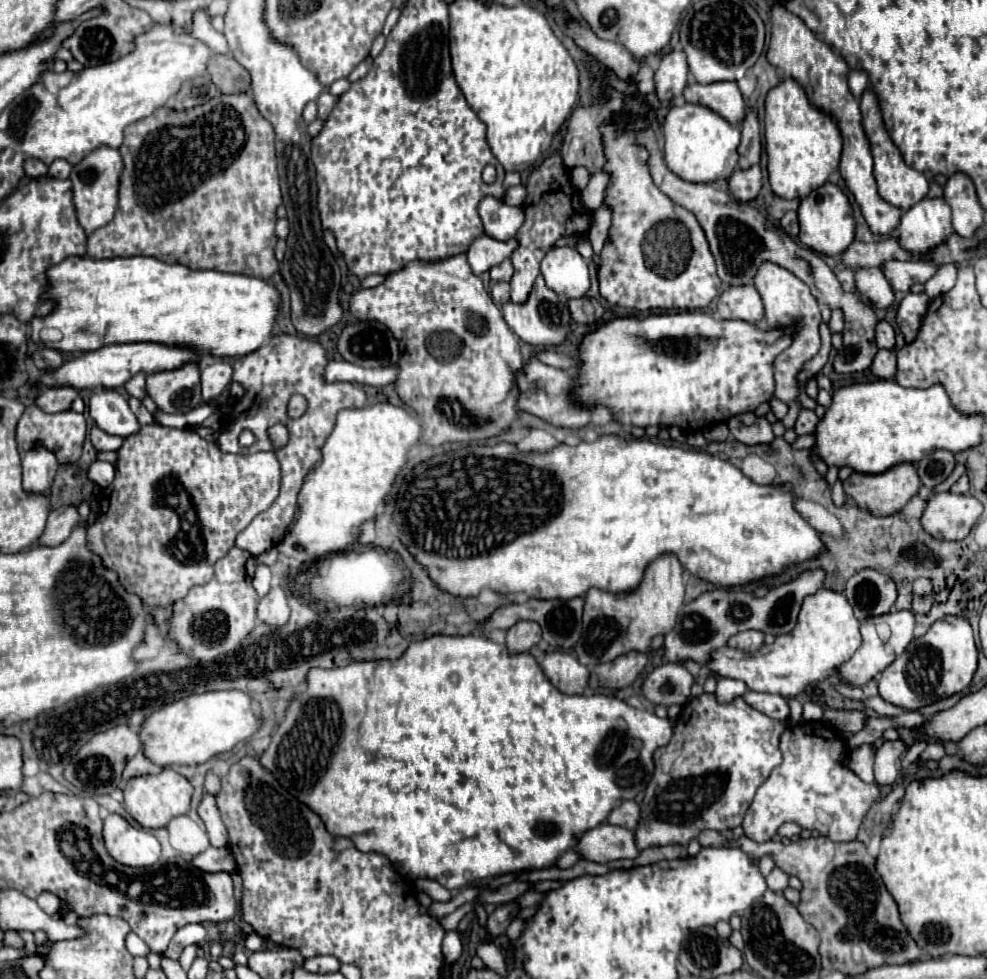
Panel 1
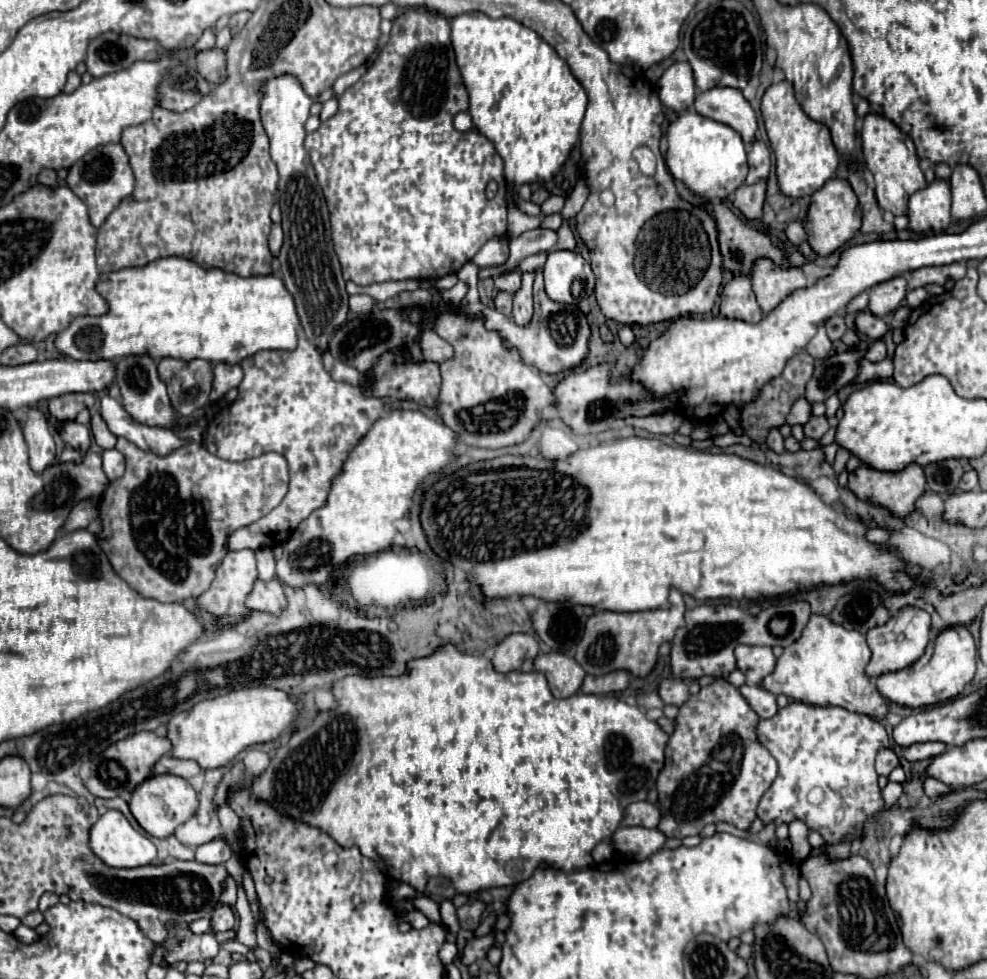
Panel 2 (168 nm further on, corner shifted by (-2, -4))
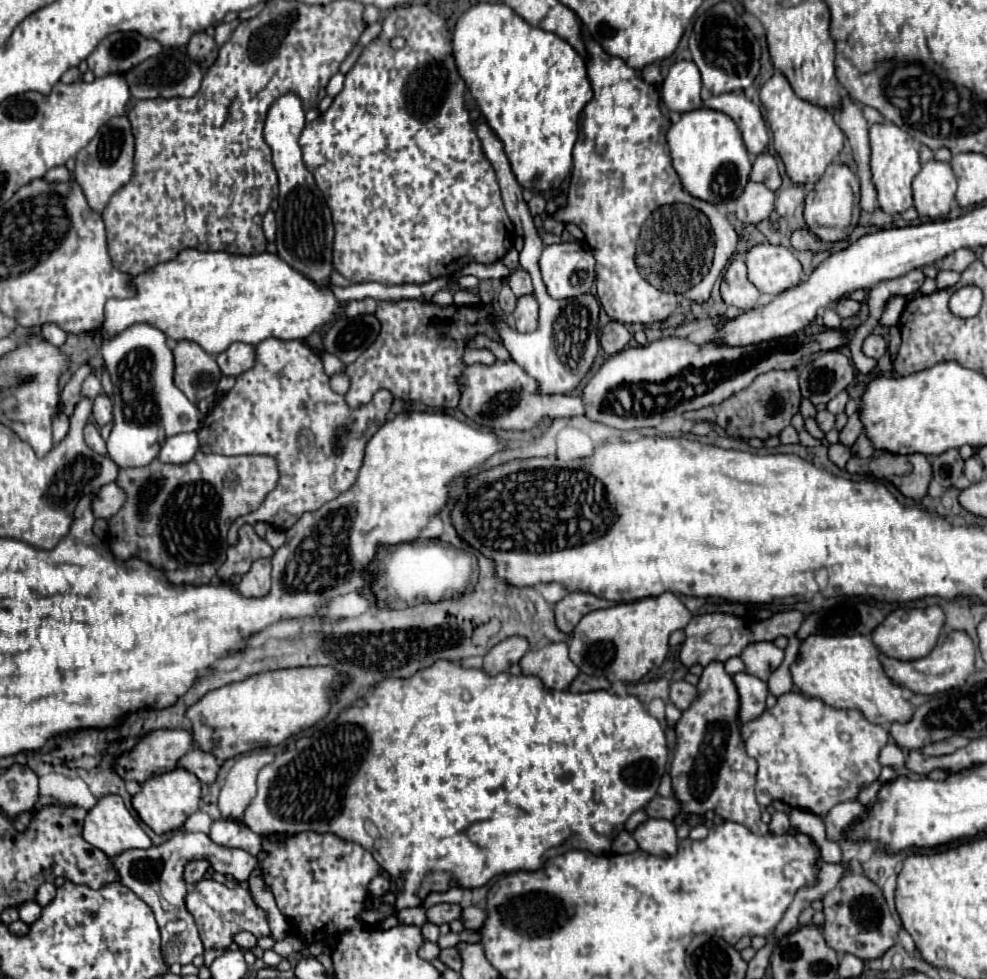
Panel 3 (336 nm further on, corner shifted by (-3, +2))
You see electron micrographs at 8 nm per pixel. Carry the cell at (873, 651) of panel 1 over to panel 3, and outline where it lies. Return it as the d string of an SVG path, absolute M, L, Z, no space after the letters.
M938 606L928 608L898 608L886 616L882 624L872 630L872 642L882 654L898 660L916 660L924 658L936 644L940 630L944 626L944 612Z

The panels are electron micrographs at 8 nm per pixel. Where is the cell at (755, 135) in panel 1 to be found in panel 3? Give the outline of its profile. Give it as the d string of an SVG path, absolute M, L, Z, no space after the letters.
M762 152L756 156L756 160L752 164L750 180L752 182L764 182L770 190L776 190L782 184L778 168L776 168L776 160L770 152Z

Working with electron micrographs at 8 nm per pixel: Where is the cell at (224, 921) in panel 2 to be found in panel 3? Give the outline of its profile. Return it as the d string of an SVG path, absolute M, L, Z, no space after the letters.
M202 880L188 890L186 908L196 918L204 948L226 948L228 944L232 944L232 936L240 930L248 930L254 936L270 936L264 910L258 908L250 892L240 886L228 890L224 888L224 884L218 884L214 880Z

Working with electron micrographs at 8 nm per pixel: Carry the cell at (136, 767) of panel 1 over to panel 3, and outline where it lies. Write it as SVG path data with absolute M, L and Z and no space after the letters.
M190 750L190 754L184 754L180 760L178 760L178 766L182 766L184 770L190 770L192 774L198 776L200 782L204 784L212 784L214 778L216 778L216 772L218 772L218 760L208 754L208 752L202 752L202 750Z

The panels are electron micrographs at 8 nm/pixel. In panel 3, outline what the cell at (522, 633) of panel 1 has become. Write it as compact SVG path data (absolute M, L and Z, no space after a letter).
M510 636L506 640L502 640L500 644L496 644L486 656L484 656L484 664L482 668L488 674L500 674L506 672L514 662L520 662L520 658L530 650L530 644L526 638L522 636Z

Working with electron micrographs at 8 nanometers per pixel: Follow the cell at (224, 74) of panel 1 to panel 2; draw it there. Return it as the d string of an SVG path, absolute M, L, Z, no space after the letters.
M211 48L211 50L201 50L197 52L197 70L201 72L201 76L209 82L209 84L219 84L221 80L225 80L225 68L227 68L227 60L225 60L225 52L219 48Z

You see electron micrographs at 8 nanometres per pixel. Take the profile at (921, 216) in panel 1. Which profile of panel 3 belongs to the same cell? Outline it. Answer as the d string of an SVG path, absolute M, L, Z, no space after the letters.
M930 160L912 182L914 208L930 220L946 218L956 194L956 176L948 162Z

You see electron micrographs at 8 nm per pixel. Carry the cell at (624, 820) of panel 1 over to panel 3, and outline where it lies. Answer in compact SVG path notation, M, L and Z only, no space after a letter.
M656 796L654 800L648 802L648 806L644 808L648 818L666 818L666 820L672 820L678 812L678 802L674 798L662 798L662 796Z

